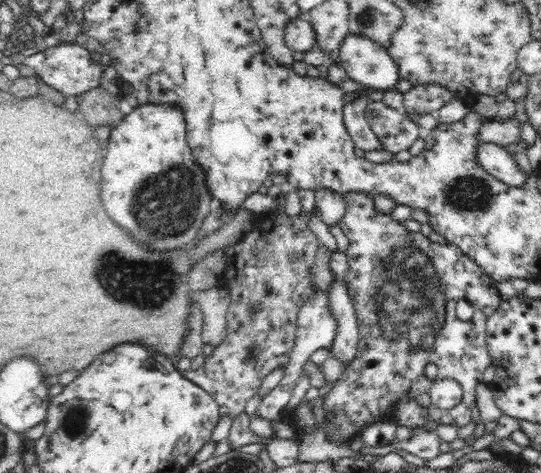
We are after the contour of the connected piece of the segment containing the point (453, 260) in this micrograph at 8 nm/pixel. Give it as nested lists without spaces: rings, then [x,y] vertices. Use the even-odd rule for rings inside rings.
[[[350,191],[344,195],[348,206],[345,217],[338,225],[350,241],[350,248],[345,253],[350,266],[345,282],[359,324],[358,354],[349,367],[343,369],[341,377],[330,388],[326,400],[318,399],[307,403],[301,401],[291,414],[286,412],[285,416],[306,430],[322,426],[327,437],[334,439],[338,445],[344,445],[348,440],[359,436],[361,428],[366,424],[388,419],[400,396],[409,392],[411,398],[426,408],[432,421],[458,427],[468,424],[475,404],[474,388],[482,380],[486,368],[491,367],[486,327],[490,313],[502,301],[496,281],[479,264],[464,255],[460,248],[431,242],[424,234],[409,232],[403,223],[376,211],[374,199],[368,193]],[[459,300],[466,300],[473,307],[473,315],[468,321],[462,321],[456,315],[454,309]],[[430,362],[438,367],[437,379],[454,379],[463,387],[464,400],[458,402],[454,408],[440,408],[431,402],[429,390],[435,380],[428,379],[424,373],[424,367]],[[326,412],[332,412],[333,422],[328,423],[324,419]]]

